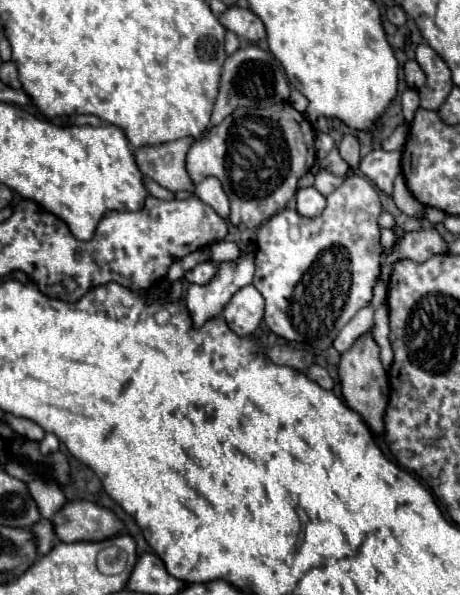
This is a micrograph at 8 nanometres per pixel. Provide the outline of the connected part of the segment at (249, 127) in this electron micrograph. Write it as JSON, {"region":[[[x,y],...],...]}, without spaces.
{"region":[[[290,103],[266,109],[238,107],[206,137],[194,141],[186,155],[186,169],[192,181],[202,181],[208,175],[220,179],[230,199],[230,223],[256,229],[296,195],[298,179],[316,161],[314,139],[316,133],[310,121]]]}

